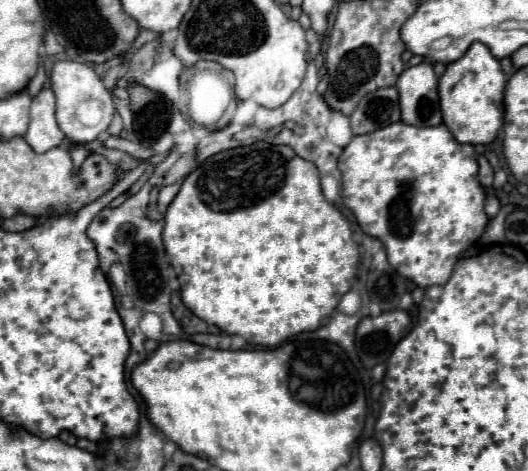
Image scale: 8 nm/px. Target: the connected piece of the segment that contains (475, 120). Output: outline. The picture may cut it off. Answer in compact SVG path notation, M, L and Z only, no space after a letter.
M473 42L465 56L447 66L439 78L443 124L461 144L491 144L503 126L503 94L507 78L499 60L481 42Z

